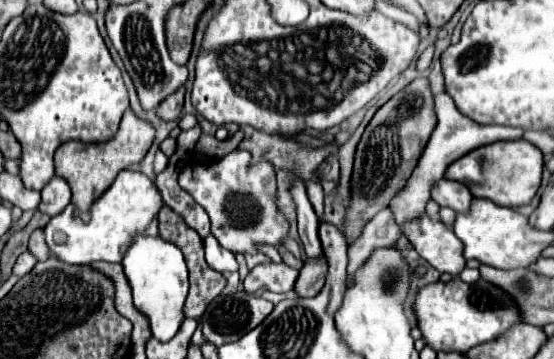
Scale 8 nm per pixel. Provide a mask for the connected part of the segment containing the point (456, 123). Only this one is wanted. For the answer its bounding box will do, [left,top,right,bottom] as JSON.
[389,92,523,230]

